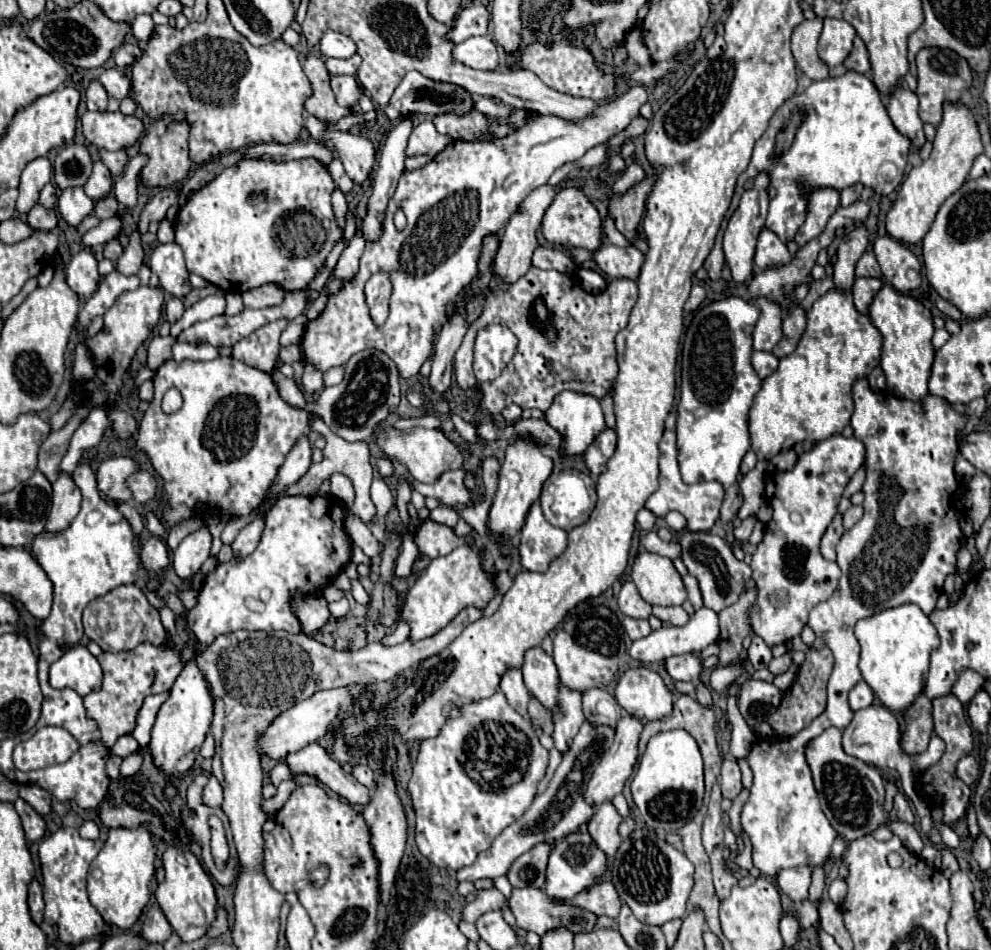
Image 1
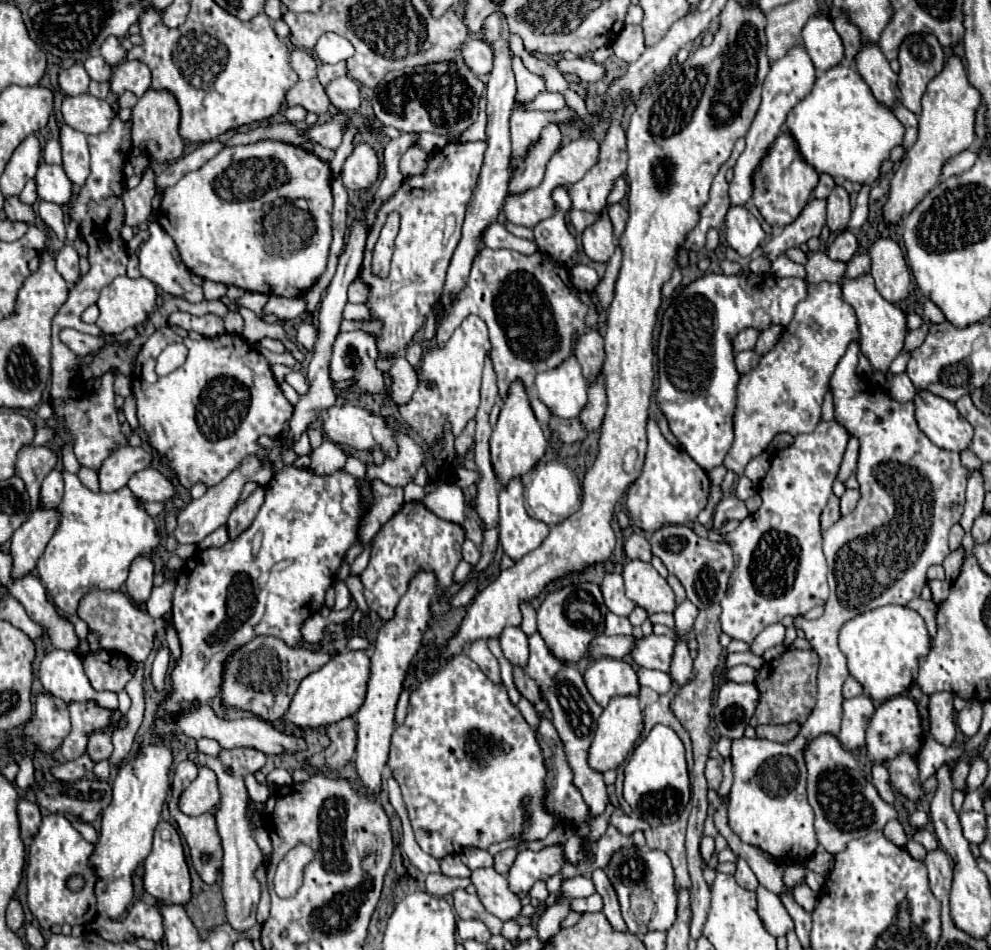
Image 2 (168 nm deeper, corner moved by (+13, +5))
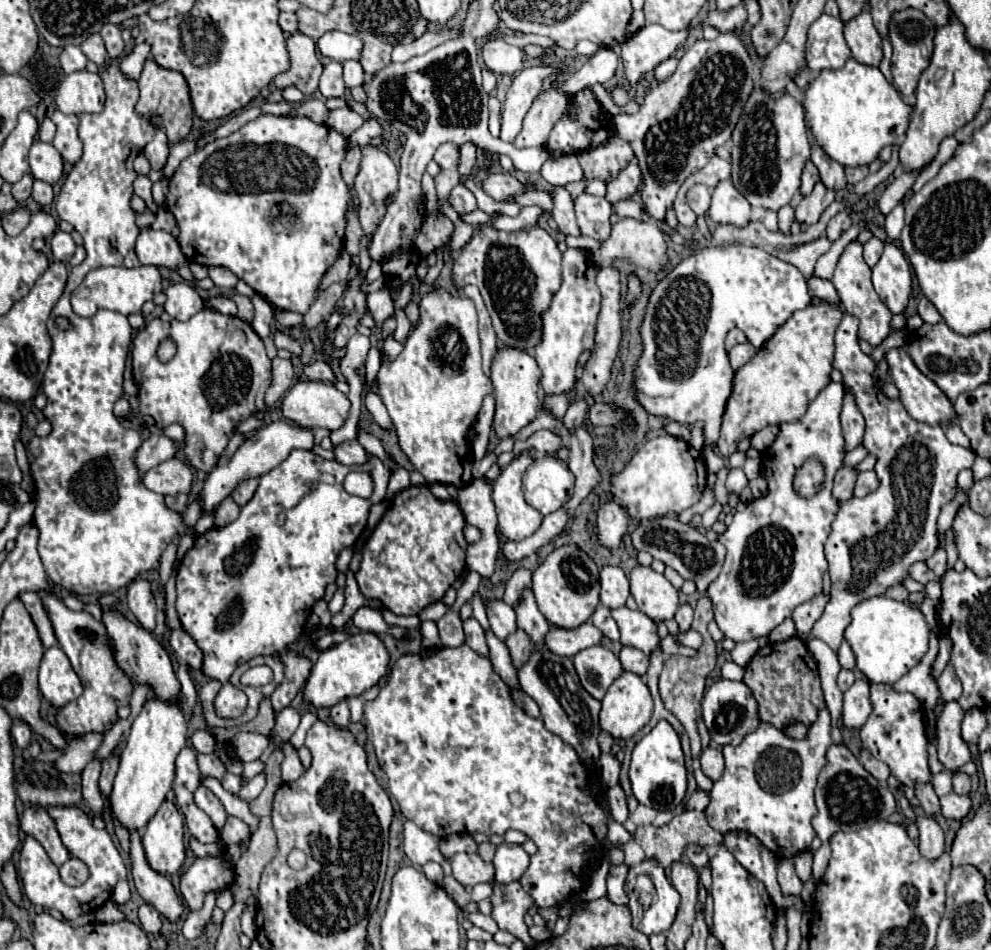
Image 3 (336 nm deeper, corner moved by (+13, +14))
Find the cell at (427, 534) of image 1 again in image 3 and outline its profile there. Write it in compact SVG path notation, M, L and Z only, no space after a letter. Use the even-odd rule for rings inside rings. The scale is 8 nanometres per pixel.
M410 486L402 492L398 492L388 506L386 514L374 528L372 536L366 540L362 550L362 564L356 572L356 580L360 586L360 592L372 600L380 600L384 608L398 616L418 616L426 606L442 600L444 592L458 580L458 576L464 570L464 552L466 552L466 538L462 534L464 530L464 516L454 502L440 502L432 496L428 486Z

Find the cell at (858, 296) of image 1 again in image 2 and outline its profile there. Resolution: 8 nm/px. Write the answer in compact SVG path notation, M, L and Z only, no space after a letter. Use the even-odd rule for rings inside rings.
M856 253L846 269L846 277L858 277L862 273L870 273L870 255L868 253Z

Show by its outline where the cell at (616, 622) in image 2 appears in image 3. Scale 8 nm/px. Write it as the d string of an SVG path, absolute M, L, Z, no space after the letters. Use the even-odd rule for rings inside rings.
M598 606L594 616L592 616L592 624L604 632L604 636L608 636L610 640L620 640L620 632L618 632L618 624L614 624L614 618L610 616L610 610L606 606Z

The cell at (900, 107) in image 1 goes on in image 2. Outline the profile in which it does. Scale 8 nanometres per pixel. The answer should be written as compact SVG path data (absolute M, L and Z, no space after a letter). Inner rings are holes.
M864 41L862 49L854 57L854 63L856 63L856 71L870 85L874 97L880 103L892 107L894 99L900 99L898 83L896 83L898 75L890 69L886 57L882 55L882 51L878 49L876 43Z

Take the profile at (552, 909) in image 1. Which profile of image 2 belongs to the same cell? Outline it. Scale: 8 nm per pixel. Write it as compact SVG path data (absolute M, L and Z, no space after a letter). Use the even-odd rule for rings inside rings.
M474 869L470 875L476 895L482 905L502 921L516 919L520 915L520 899L510 893L506 885L506 875L496 873L494 869Z

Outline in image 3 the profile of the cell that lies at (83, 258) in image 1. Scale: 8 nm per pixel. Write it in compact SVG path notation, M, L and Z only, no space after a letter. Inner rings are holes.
M56 232L54 238L52 238L52 254L56 260L60 262L70 262L70 258L74 256L74 250L76 250L76 244L72 240L72 236L68 232Z

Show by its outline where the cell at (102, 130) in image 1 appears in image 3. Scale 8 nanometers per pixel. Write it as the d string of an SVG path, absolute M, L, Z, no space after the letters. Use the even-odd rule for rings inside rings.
M86 70L66 76L66 80L62 82L56 94L58 110L64 114L76 114L76 116L102 112L104 100L106 100L106 94L104 94L102 78Z

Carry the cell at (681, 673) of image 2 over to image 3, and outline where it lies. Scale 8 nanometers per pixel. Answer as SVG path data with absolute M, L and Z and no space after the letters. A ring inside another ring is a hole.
M682 604L676 612L676 622L678 622L678 628L680 628L680 634L686 634L690 630L690 624L692 624L692 608L688 604Z

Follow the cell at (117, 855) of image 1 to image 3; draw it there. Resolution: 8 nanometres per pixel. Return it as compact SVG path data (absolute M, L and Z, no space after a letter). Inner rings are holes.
M148 700L134 720L128 744L120 756L120 766L110 792L112 818L120 822L128 832L142 832L150 822L150 816L158 812L166 794L174 782L174 760L186 746L186 720L182 708L164 700Z

